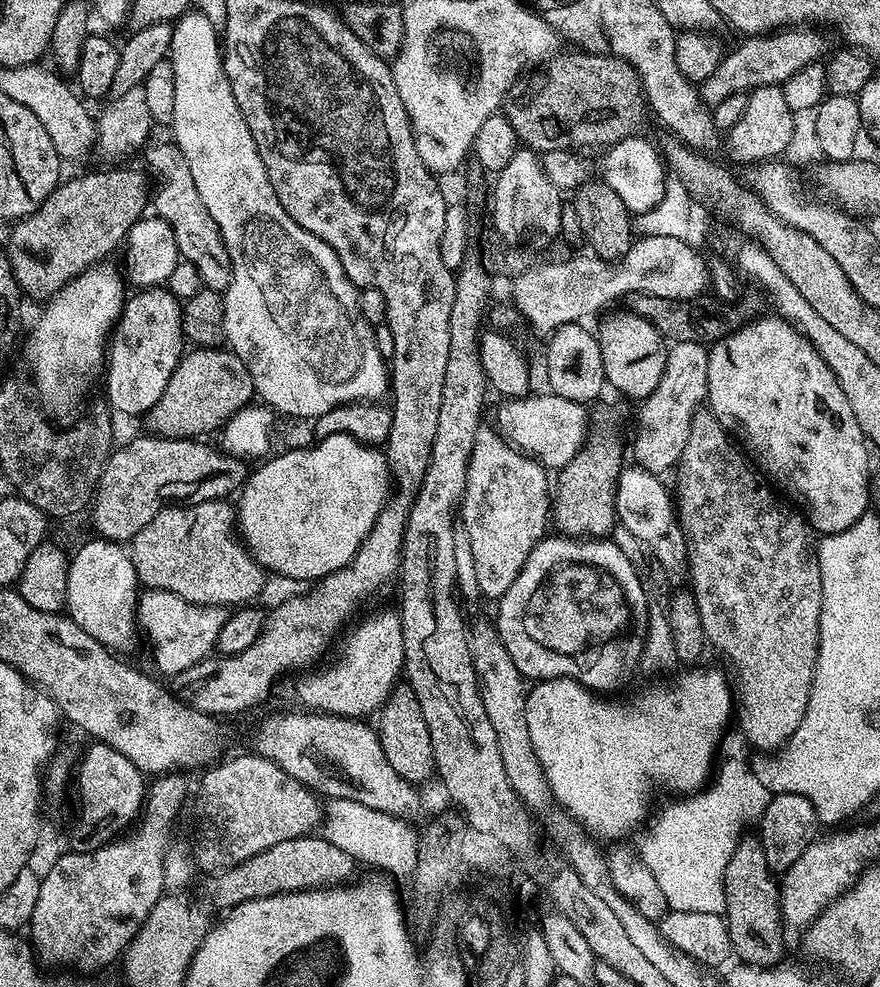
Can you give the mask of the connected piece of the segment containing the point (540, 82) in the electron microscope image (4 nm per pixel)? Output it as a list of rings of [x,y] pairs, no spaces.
[[[583,50],[572,51],[576,52],[566,53],[567,51],[565,51],[547,61],[548,72],[533,71],[511,93],[510,99],[507,101],[508,121],[510,126],[514,126],[517,141],[525,149],[533,149],[537,153],[543,154],[548,151],[569,150],[571,144],[575,143],[579,144],[582,150],[589,150],[589,148],[604,150],[641,131],[640,127],[644,124],[644,112],[646,116],[646,101],[644,87],[640,84],[640,76],[636,73],[635,68],[626,61],[619,60],[616,56]]]

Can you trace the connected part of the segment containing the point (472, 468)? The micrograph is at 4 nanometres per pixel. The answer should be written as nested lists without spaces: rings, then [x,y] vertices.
[[[481,426],[476,431],[476,441],[468,459],[464,499],[458,516],[464,519],[463,535],[468,537],[470,550],[474,554],[474,578],[480,587],[480,596],[499,598],[514,586],[514,578],[524,568],[530,550],[543,540],[550,524],[550,476],[544,465],[525,456],[512,447],[495,427]]]

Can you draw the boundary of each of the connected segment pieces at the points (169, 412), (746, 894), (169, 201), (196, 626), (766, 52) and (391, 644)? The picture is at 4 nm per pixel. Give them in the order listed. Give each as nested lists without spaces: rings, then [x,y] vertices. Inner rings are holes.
[[[224,346],[218,348],[193,347],[181,356],[174,374],[170,374],[170,382],[166,382],[166,390],[162,390],[162,398],[158,398],[156,405],[146,413],[147,431],[169,438],[200,438],[205,435],[203,432],[213,431],[212,433],[215,433],[223,428],[224,423],[238,410],[248,407],[253,396],[252,379],[242,358],[238,358]]]
[[[743,835],[734,853],[731,854],[726,864],[723,875],[723,896],[726,898],[725,924],[730,934],[730,942],[735,957],[746,964],[758,965],[760,967],[771,967],[781,959],[782,952],[782,930],[784,926],[780,915],[780,893],[779,885],[772,878],[773,873],[765,858],[761,842],[757,835]]]
[[[153,143],[147,149],[149,150],[148,164],[160,175],[161,180],[160,189],[157,192],[155,189],[154,192],[155,215],[164,219],[173,228],[181,257],[197,267],[203,287],[212,288],[223,294],[230,286],[232,277],[230,254],[226,250],[224,239],[214,218],[210,218],[210,214],[204,208],[204,203],[200,201],[200,195],[194,186],[194,178],[190,174],[190,166],[186,158],[175,143],[167,143],[156,145]]]
[[[155,590],[145,591],[136,606],[139,631],[143,635],[145,632],[152,643],[152,656],[156,659],[157,670],[161,672],[159,675],[169,678],[179,676],[200,660],[209,659],[216,647],[218,630],[222,630],[228,617],[229,613],[215,604],[192,604],[178,594]]]
[[[793,26],[741,39],[744,41],[733,52],[725,51],[721,55],[714,74],[710,74],[710,78],[699,84],[701,105],[714,109],[718,102],[728,98],[730,94],[749,93],[753,88],[767,84],[783,86],[792,75],[798,75],[808,64],[825,59],[829,51],[828,40],[820,32],[823,31],[816,26]]]
[[[399,611],[376,612],[368,616],[340,648],[340,661],[329,668],[312,672],[300,684],[300,700],[305,709],[326,712],[330,716],[368,718],[392,693],[402,676],[404,647]]]

